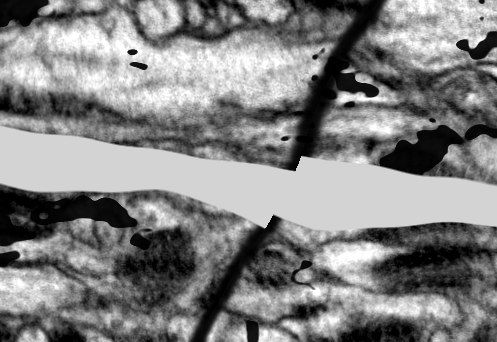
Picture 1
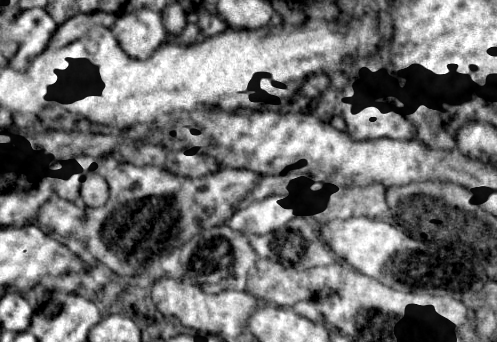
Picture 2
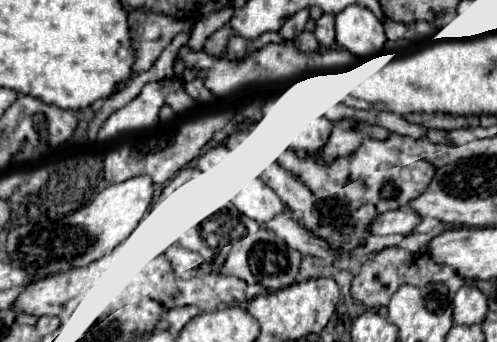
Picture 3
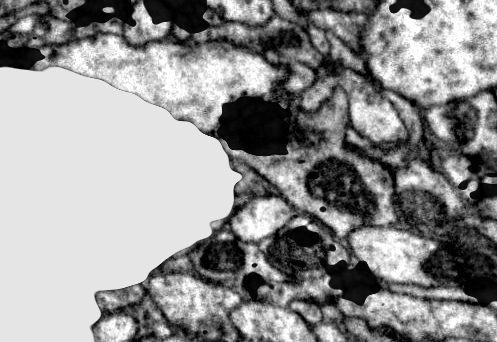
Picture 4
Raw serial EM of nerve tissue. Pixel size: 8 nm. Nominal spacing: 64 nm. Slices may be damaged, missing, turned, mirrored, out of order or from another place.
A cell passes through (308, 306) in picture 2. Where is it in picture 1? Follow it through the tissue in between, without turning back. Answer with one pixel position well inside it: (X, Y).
(297, 326)

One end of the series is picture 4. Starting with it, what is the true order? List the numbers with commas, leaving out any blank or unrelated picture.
4, 3, 1, 2

